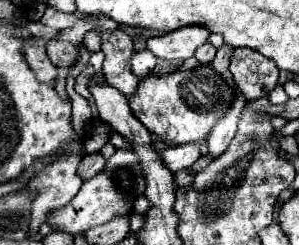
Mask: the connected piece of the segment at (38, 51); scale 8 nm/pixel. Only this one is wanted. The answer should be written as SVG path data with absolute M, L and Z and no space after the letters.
M38 36L26 38L24 40L24 58L40 82L55 86L57 69L52 66L52 62L46 55L45 47L48 42L50 42L48 38L38 38Z

